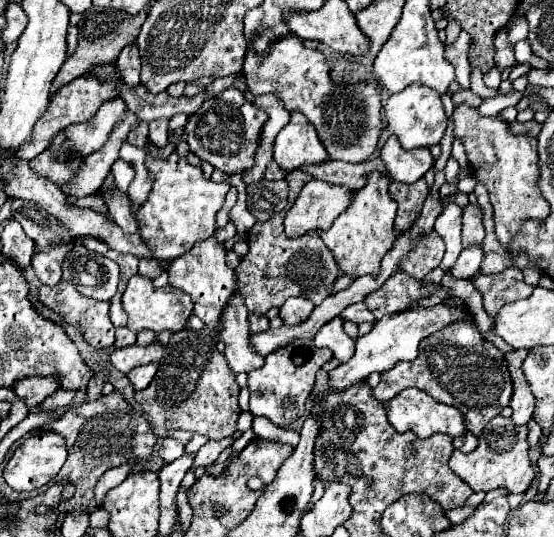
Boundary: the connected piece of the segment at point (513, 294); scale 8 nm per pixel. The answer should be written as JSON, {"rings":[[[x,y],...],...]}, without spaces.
{"rings":[[[507,268],[505,272],[493,276],[477,274],[471,280],[483,294],[483,306],[489,316],[495,316],[505,302],[529,298],[529,294],[535,290],[531,284],[525,282],[523,274],[515,268]]]}

